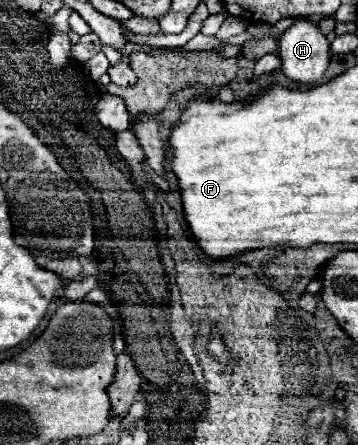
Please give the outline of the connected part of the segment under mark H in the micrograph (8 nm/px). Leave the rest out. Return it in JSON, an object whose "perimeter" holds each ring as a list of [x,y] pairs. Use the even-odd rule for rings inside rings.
{"perimeter":[[[298,18],[286,32],[284,36],[278,40],[278,58],[282,60],[282,72],[286,78],[290,78],[292,82],[298,84],[314,84],[322,78],[322,74],[328,68],[330,62],[330,46],[326,36],[322,36],[318,32],[318,28],[302,18]]]}

